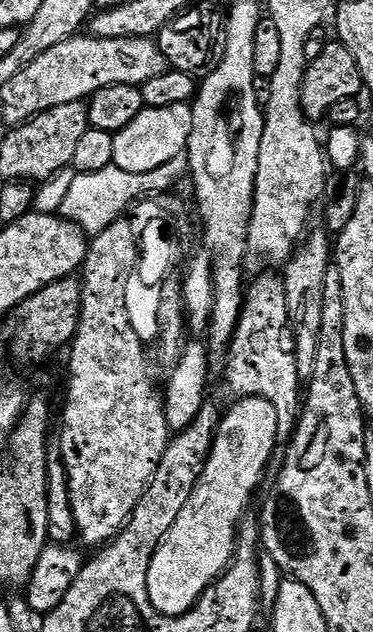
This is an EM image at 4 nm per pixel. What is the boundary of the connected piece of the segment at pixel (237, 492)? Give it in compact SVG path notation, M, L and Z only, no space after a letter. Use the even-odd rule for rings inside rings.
M252 397L236 398L228 411L222 412L219 425L215 429L215 440L209 457L203 466L199 484L193 489L185 509L177 513L177 521L165 533L159 548L153 553L153 561L147 574L147 596L161 615L183 615L198 603L211 584L222 575L223 570L231 564L237 542L237 524L244 518L243 510L251 499L251 490L259 483L271 454L275 451L275 442L279 439L279 407L267 399Z

